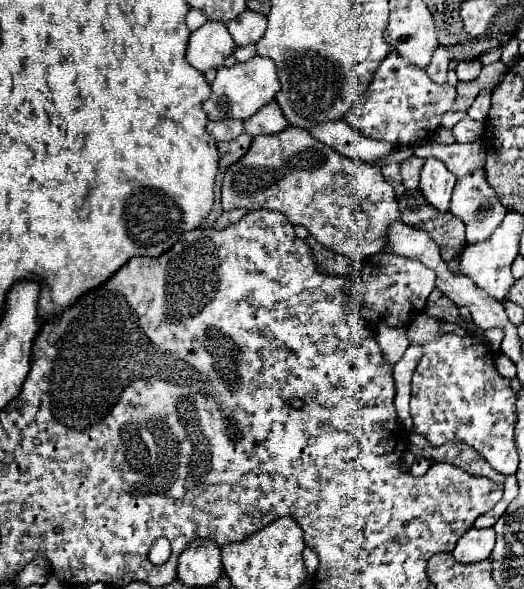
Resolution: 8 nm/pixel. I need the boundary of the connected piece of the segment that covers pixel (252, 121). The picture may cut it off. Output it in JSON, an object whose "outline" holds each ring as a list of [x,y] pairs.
{"outline":[[[270,101],[268,105],[264,105],[264,109],[258,109],[258,113],[254,113],[252,117],[248,117],[248,121],[244,121],[244,131],[256,137],[262,133],[278,133],[288,125],[290,123],[284,119],[278,103]]]}

